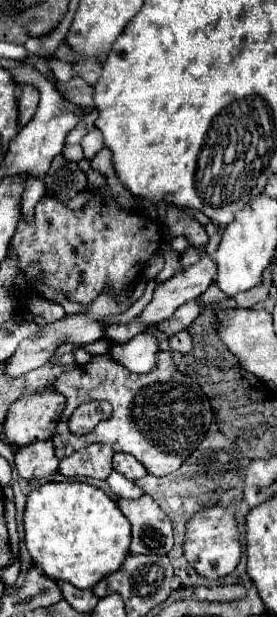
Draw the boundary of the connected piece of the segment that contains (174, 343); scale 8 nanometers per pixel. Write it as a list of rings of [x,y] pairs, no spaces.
[[[181,331],[181,333],[173,335],[173,337],[169,337],[169,345],[171,345],[173,351],[185,353],[185,355],[191,353],[191,349],[193,349],[193,341],[191,341],[189,331]]]

